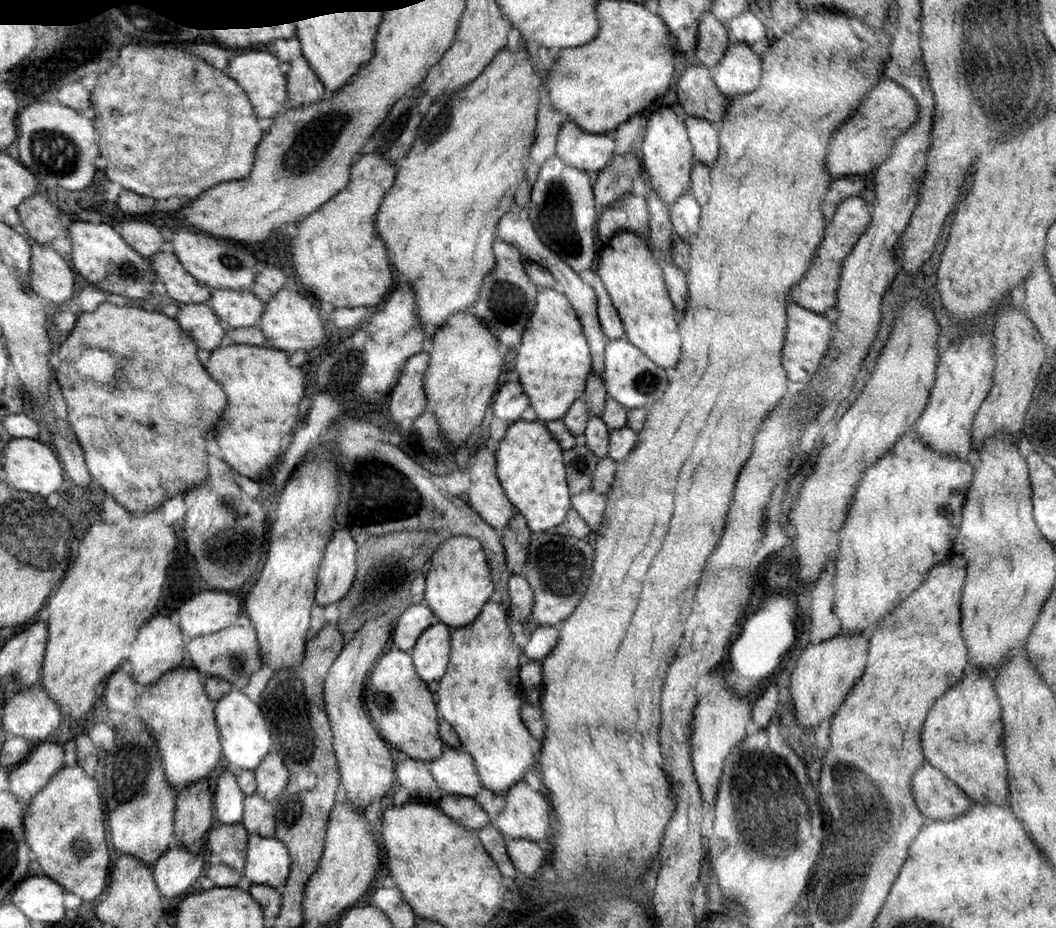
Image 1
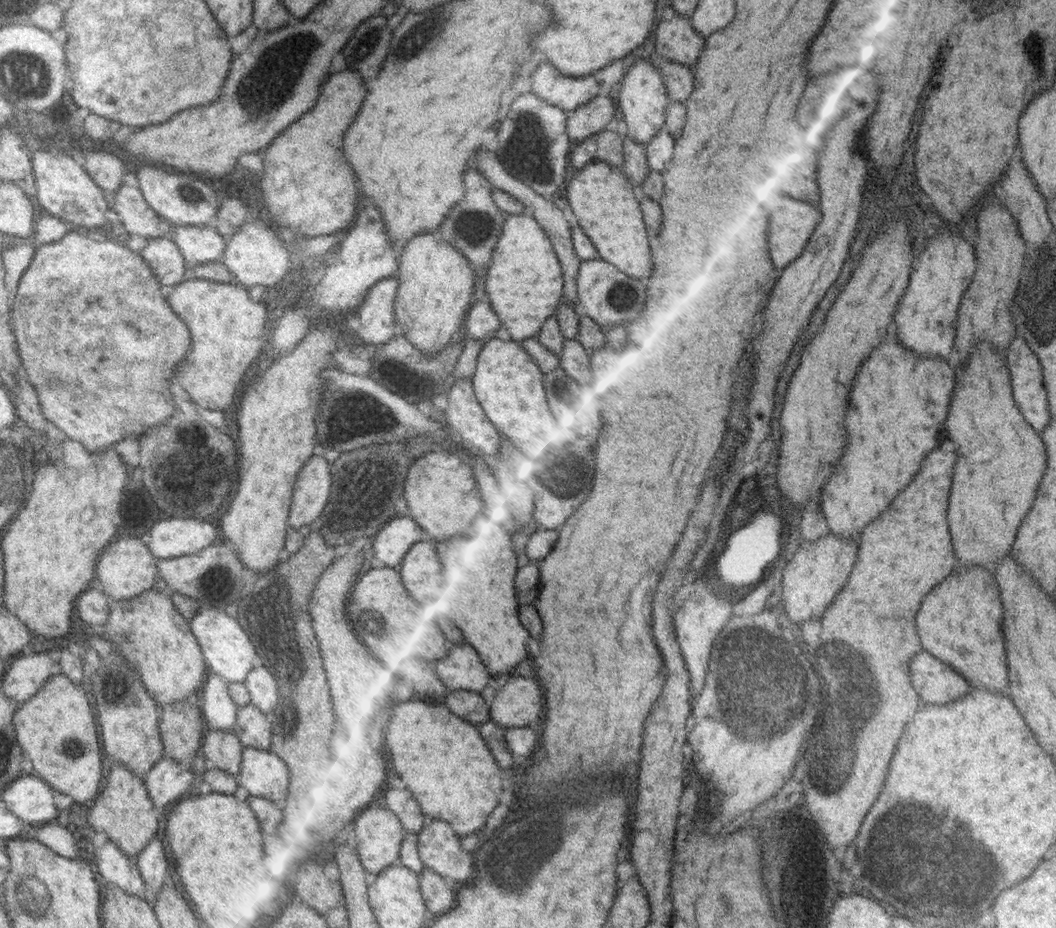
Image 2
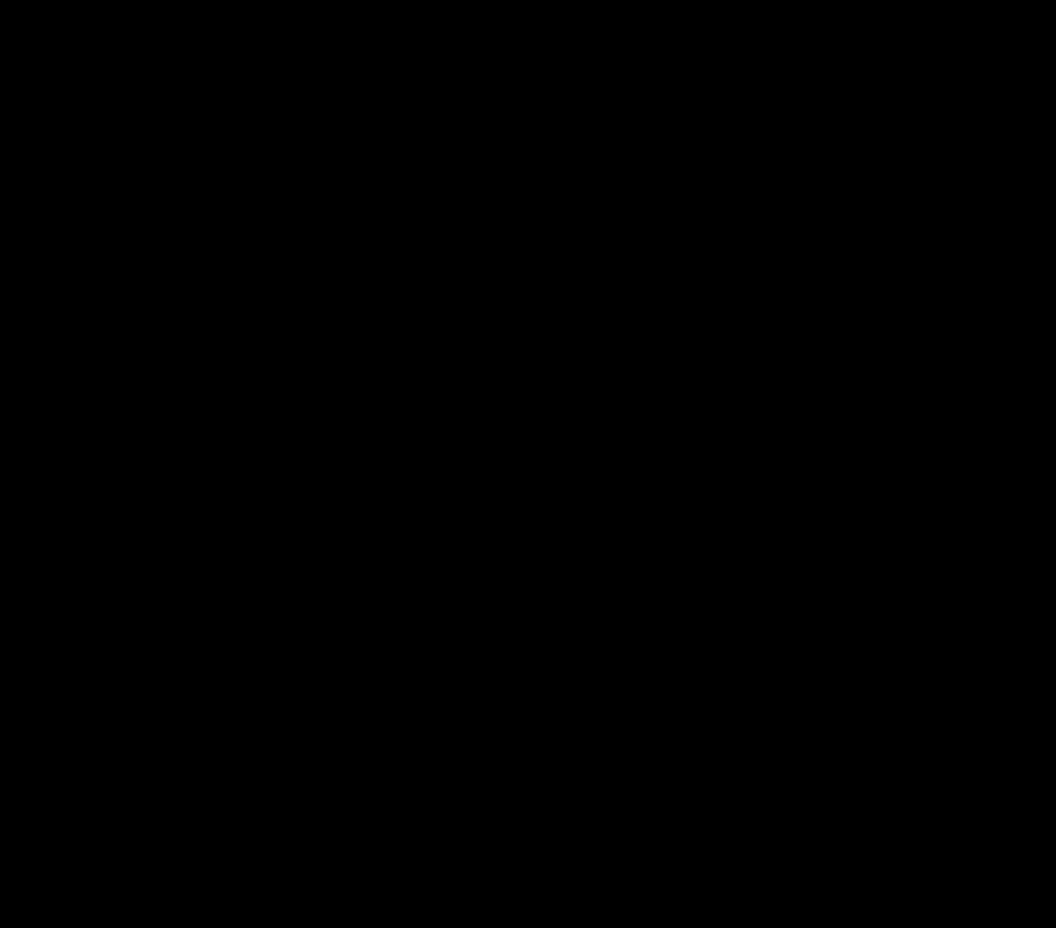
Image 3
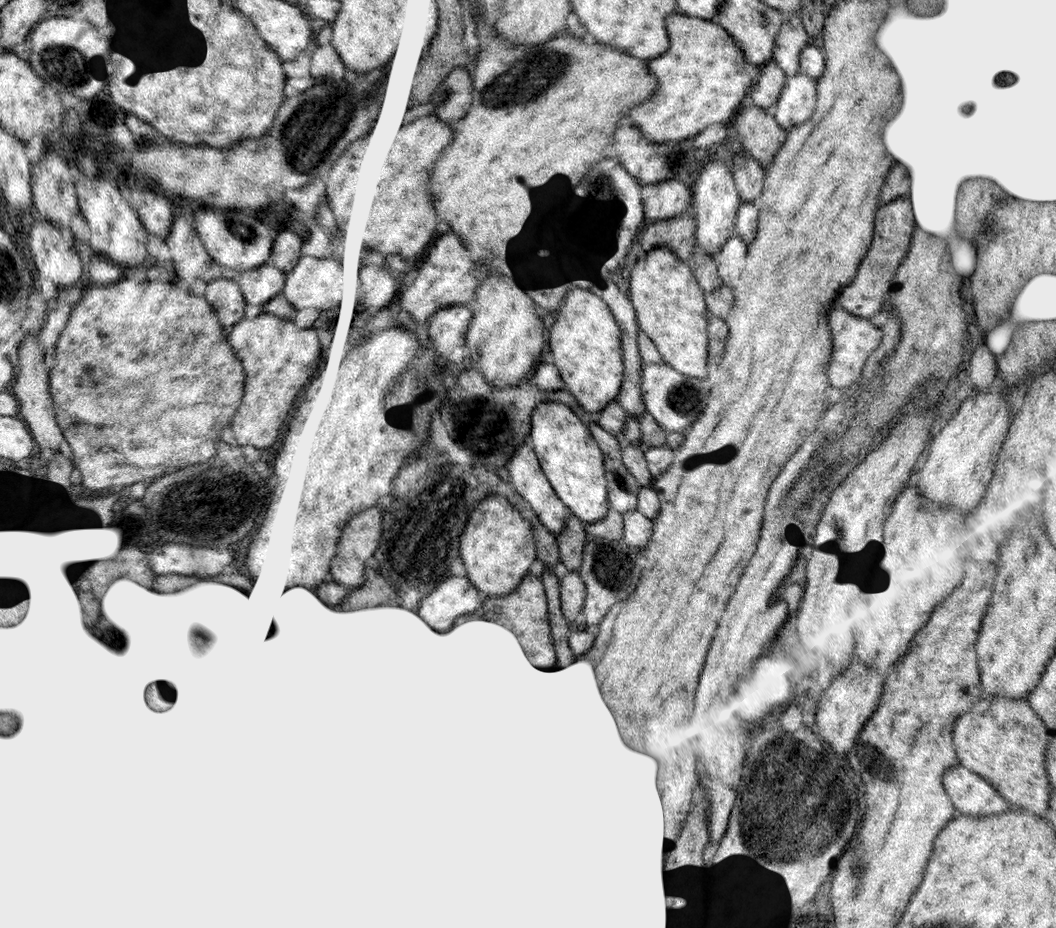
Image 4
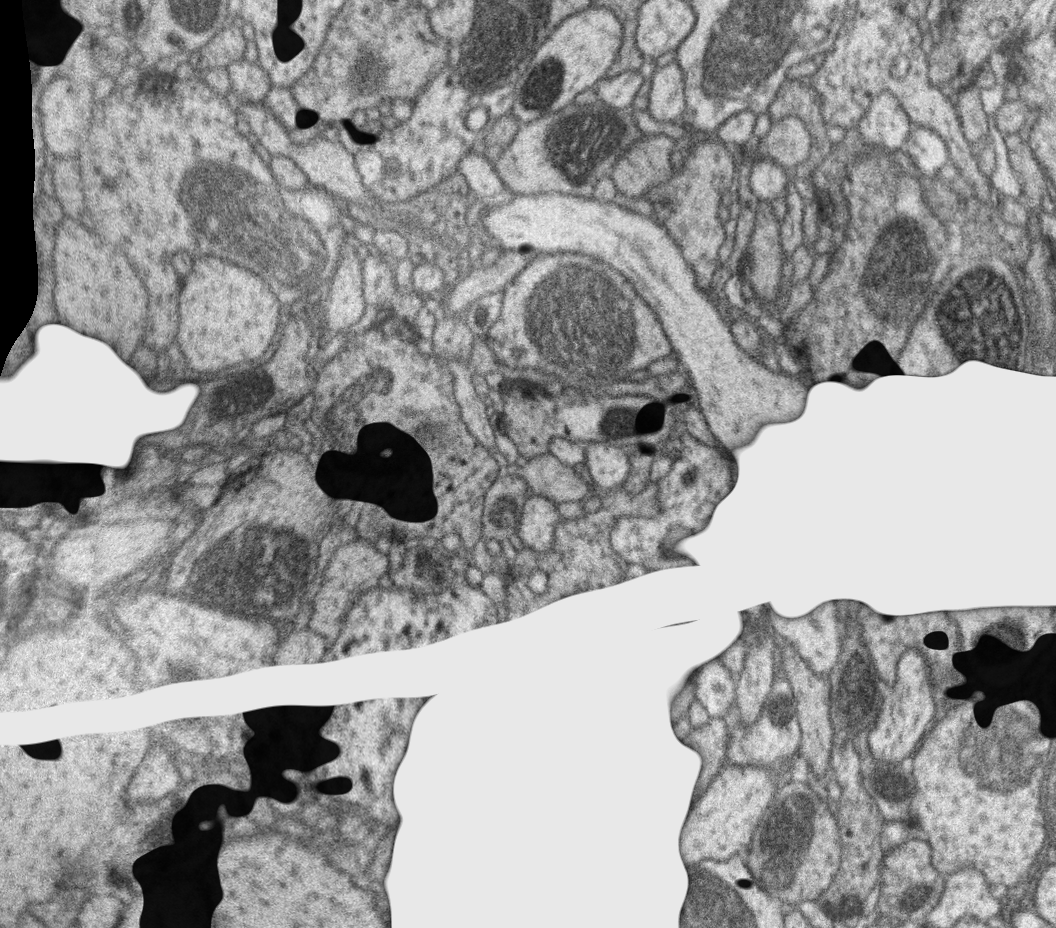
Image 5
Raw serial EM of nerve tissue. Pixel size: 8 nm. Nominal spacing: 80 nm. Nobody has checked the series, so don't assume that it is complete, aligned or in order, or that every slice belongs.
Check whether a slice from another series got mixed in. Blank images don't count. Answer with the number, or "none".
5

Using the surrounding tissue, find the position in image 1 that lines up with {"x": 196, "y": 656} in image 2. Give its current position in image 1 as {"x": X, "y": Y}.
{"x": 210, "y": 742}

